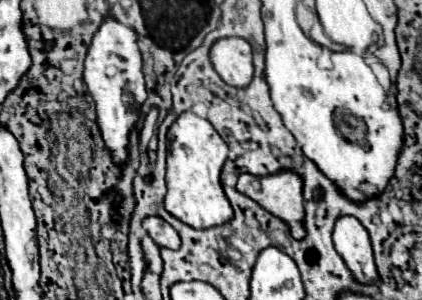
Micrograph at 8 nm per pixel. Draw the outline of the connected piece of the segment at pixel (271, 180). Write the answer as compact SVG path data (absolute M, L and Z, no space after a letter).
M283 169L281 173L273 173L265 177L239 173L235 189L257 201L269 213L287 221L291 227L291 235L295 239L305 237L303 195L301 195L303 181L299 173L293 173L293 169Z

